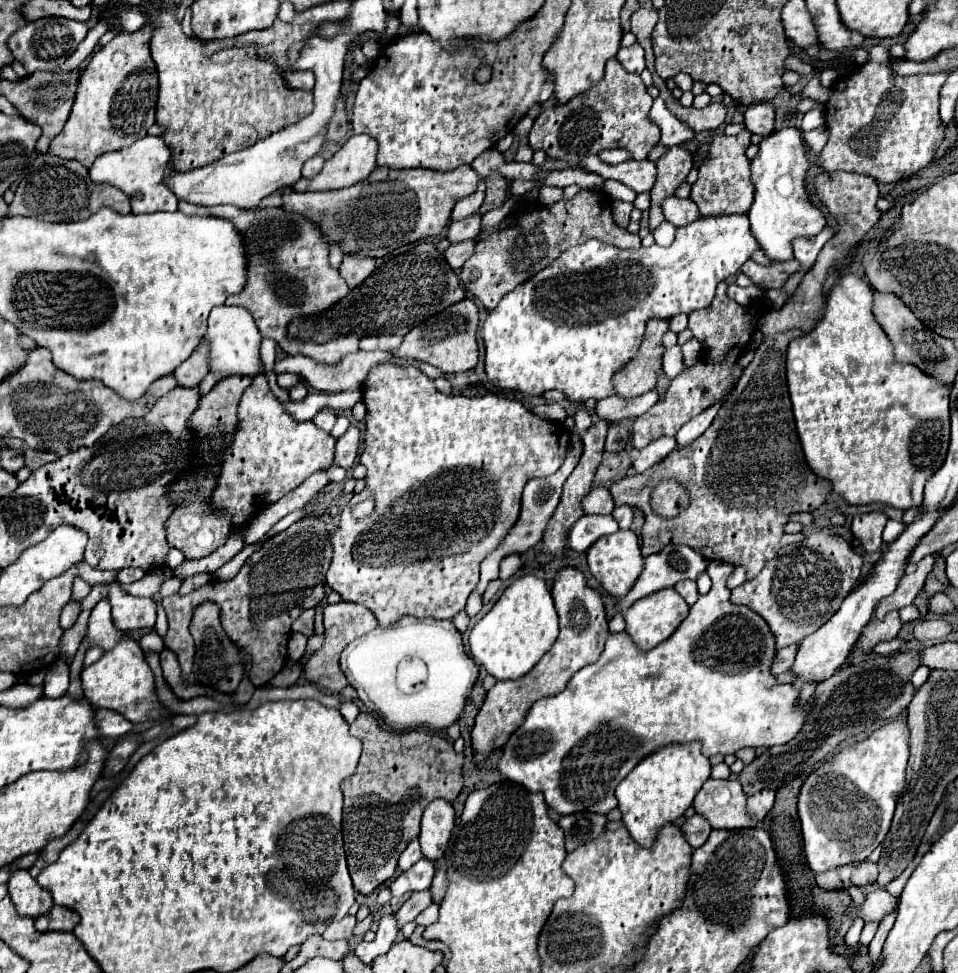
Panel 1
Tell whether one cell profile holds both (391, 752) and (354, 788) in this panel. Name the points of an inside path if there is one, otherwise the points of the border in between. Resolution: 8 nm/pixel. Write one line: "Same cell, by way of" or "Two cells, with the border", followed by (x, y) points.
Same cell, by way of (375, 777)

